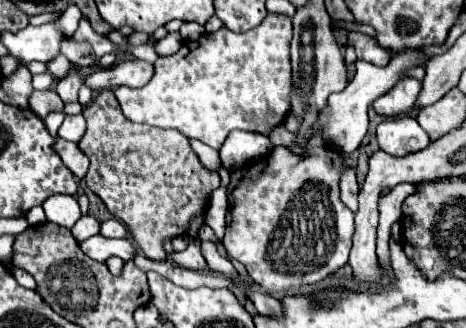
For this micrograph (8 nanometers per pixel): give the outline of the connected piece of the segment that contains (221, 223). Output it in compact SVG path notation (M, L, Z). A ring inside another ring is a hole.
M224 166L219 169L221 185L211 194L211 205L205 214L205 223L209 225L215 232L218 240L223 241L226 229L227 214L227 186L230 182L230 172Z

